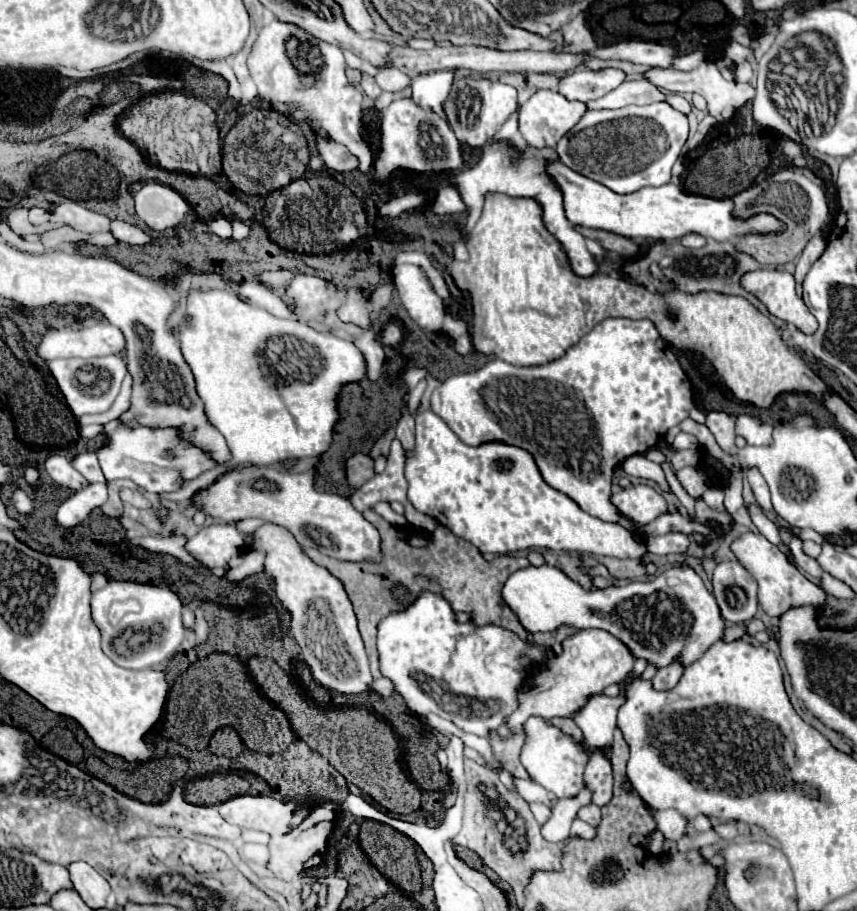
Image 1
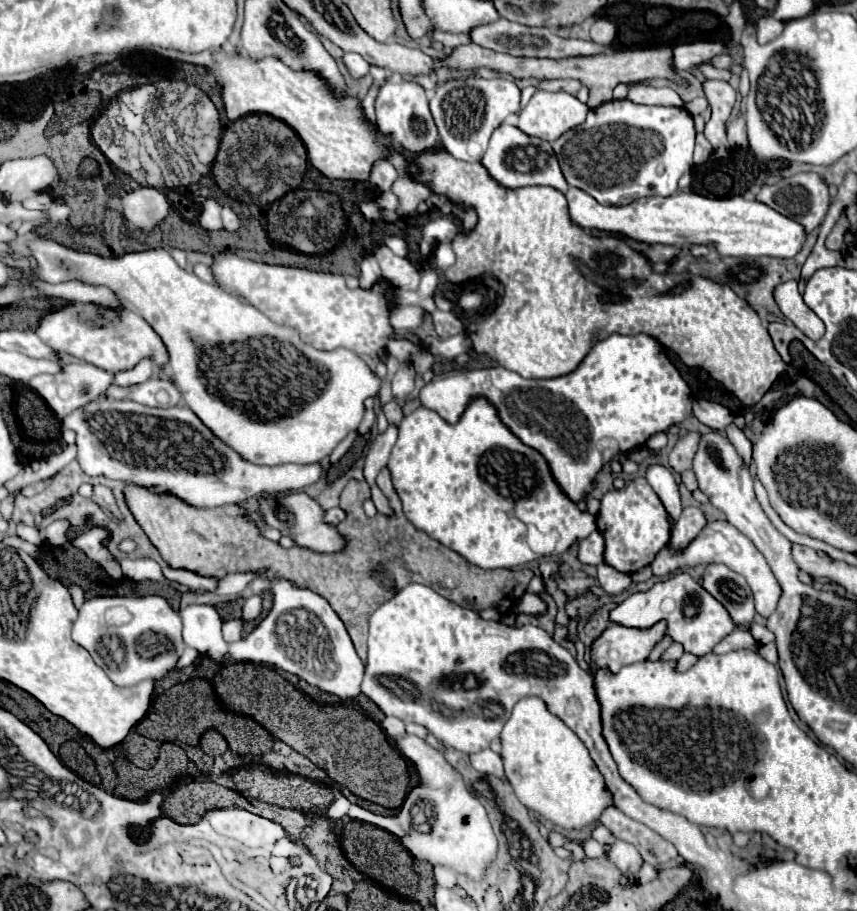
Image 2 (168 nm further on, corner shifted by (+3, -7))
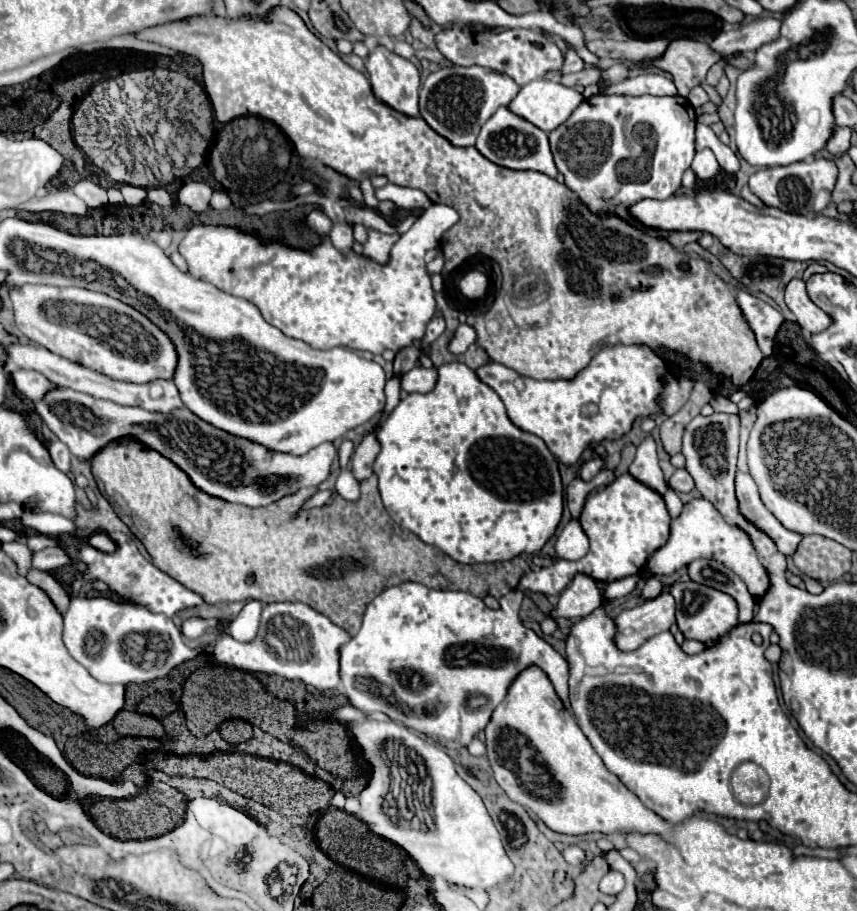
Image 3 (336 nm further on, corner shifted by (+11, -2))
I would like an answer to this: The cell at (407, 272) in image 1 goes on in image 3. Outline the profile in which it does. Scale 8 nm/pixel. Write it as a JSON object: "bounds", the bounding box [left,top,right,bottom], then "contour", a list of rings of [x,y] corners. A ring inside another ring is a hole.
{"bounds":[363,230,397,264],"contour":[[[367,230],[367,242],[363,244],[363,254],[379,264],[385,264],[389,250],[391,250],[391,244],[395,244],[395,240],[397,240],[395,234]]]}

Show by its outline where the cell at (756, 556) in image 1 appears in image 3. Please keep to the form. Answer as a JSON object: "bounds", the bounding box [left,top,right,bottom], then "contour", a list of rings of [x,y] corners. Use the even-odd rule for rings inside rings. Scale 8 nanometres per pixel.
{"bounds":[647,498,769,598],"contour":[[[693,498],[691,502],[683,504],[681,514],[671,520],[669,542],[657,552],[653,552],[653,556],[647,562],[647,568],[653,574],[673,574],[697,558],[713,558],[725,564],[727,568],[731,568],[747,584],[749,592],[755,598],[763,598],[765,592],[769,590],[769,576],[765,568],[761,566],[747,532],[743,532],[737,526],[727,524],[725,518],[719,514],[719,510],[705,498]]]}

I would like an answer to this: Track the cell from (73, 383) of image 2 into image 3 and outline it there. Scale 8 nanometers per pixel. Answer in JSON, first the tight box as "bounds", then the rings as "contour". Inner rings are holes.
{"bounds":[11,370,55,402],"contour":[[[17,370],[11,374],[11,380],[15,388],[33,402],[39,402],[51,388],[55,388],[43,374],[35,370]]]}

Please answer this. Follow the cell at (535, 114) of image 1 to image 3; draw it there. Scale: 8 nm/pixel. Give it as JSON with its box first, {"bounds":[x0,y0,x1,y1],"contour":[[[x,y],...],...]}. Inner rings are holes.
{"bounds":[509,80,583,132],"contour":[[[533,80],[519,90],[509,104],[509,110],[537,128],[551,132],[561,126],[583,100],[583,94],[575,88],[553,80]]]}

